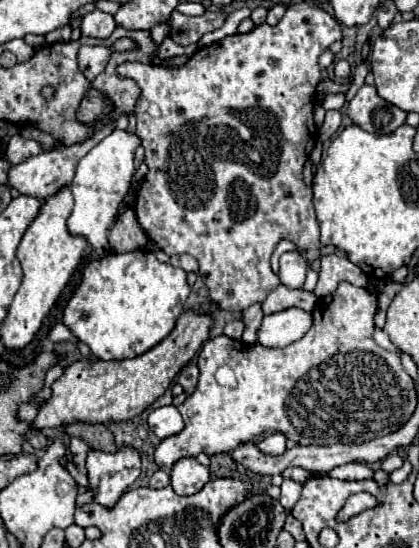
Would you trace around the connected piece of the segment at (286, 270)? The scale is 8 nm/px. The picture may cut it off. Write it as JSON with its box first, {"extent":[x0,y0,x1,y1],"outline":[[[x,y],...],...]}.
{"extent":[279,253,307,289],"outline":[[[283,253],[281,255],[279,281],[285,287],[291,287],[291,289],[303,287],[305,273],[307,273],[307,261],[299,253]]]}

